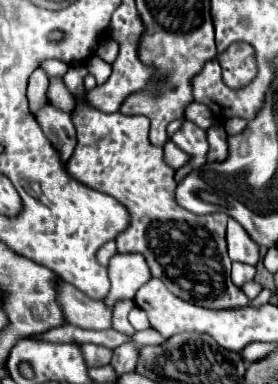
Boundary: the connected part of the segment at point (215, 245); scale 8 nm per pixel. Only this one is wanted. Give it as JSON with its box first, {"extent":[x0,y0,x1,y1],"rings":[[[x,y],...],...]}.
{"extent":[64,62,248,308],"rings":[[[72,62],[68,72],[64,74],[64,82],[68,90],[76,96],[76,110],[72,112],[72,122],[78,130],[78,146],[68,160],[66,168],[68,174],[80,180],[82,184],[96,188],[98,192],[110,194],[116,200],[120,200],[128,212],[130,212],[130,228],[128,232],[120,234],[116,238],[120,254],[126,252],[138,252],[146,258],[148,268],[154,278],[162,280],[168,290],[174,292],[174,296],[192,302],[202,304],[208,308],[236,308],[236,306],[248,306],[248,296],[230,280],[230,258],[226,252],[226,214],[208,214],[208,216],[192,216],[192,222],[182,222],[182,206],[176,204],[174,198],[175,170],[170,168],[162,158],[162,148],[152,146],[148,140],[148,128],[150,122],[144,116],[124,116],[120,112],[116,114],[104,114],[102,110],[90,106],[84,98],[84,82],[82,78],[88,74],[86,64]]]}

